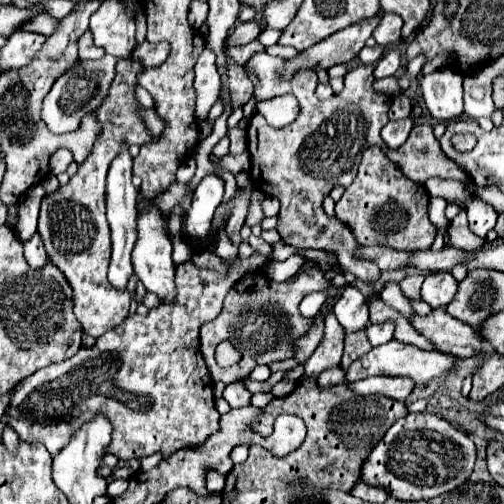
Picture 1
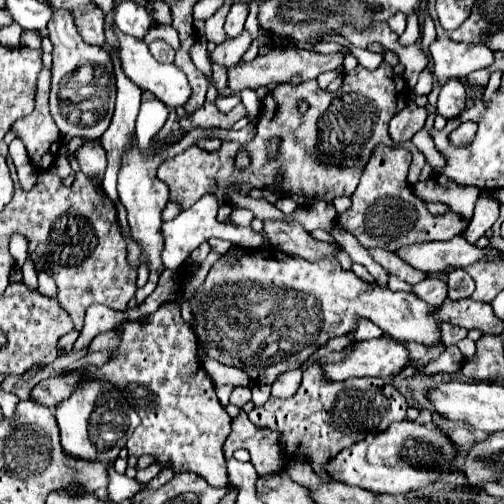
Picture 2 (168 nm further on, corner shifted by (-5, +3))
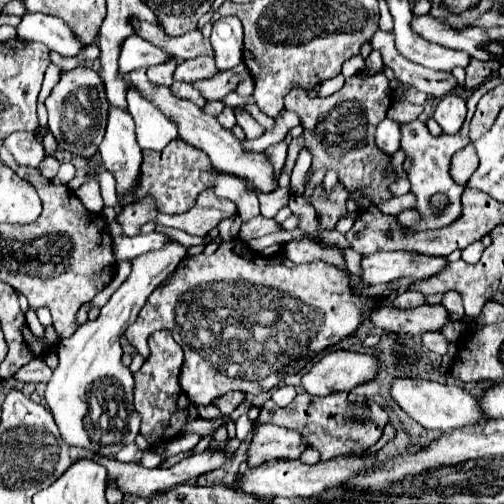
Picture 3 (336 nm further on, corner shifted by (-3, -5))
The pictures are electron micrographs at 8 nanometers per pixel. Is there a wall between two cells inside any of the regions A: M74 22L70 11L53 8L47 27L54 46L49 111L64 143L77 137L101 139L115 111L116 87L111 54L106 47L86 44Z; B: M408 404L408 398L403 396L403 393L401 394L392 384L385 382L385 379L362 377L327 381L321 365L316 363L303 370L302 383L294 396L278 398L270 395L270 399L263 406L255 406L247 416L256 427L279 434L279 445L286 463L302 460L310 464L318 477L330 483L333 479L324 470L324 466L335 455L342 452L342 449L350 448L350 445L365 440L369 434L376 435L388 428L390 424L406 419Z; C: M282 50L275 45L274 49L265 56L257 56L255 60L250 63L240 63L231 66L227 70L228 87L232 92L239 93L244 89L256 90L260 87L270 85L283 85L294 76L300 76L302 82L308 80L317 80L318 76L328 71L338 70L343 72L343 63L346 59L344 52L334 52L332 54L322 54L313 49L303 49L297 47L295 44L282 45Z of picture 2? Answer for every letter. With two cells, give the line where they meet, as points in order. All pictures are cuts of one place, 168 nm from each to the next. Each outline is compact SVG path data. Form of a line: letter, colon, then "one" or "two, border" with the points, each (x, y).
A: one
B: one
C: one

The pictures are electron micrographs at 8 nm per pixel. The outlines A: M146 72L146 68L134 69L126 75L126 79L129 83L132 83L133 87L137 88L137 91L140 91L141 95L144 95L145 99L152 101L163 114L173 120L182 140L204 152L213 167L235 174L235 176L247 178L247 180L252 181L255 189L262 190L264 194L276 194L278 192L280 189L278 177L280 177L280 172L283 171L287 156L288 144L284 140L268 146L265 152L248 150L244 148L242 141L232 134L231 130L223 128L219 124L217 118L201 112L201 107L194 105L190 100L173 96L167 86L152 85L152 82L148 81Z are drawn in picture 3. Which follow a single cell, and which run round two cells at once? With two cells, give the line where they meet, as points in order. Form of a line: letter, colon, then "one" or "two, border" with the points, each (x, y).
A: two, border (265, 152), (267, 160), (271, 164), (272, 172), (277, 177)

